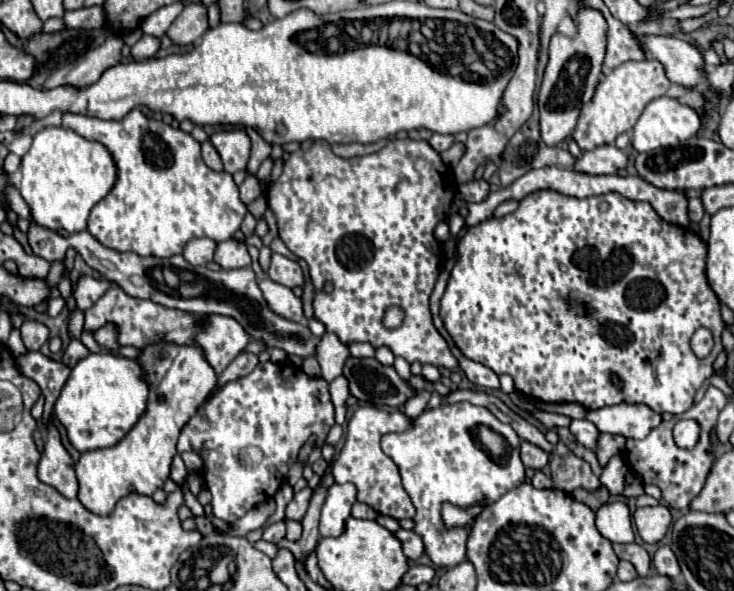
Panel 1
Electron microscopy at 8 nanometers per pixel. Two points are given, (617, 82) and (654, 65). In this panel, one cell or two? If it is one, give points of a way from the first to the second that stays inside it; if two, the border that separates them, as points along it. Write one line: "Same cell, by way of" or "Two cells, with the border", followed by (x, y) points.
Same cell, by way of (623, 87), (649, 66)

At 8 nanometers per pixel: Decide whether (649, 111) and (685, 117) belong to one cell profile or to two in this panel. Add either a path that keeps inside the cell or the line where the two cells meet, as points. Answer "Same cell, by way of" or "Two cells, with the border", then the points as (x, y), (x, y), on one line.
Same cell, by way of (669, 113)

